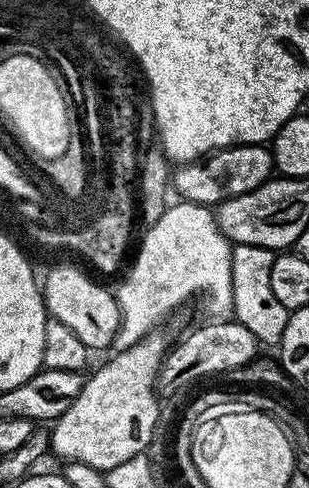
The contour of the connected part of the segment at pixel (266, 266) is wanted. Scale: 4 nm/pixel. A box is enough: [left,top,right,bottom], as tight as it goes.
[231,243,290,346]

